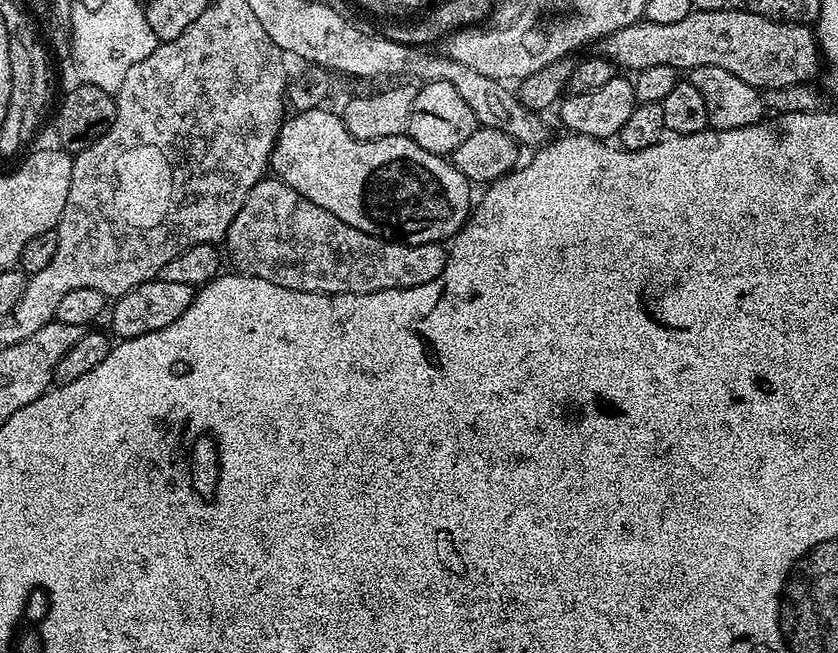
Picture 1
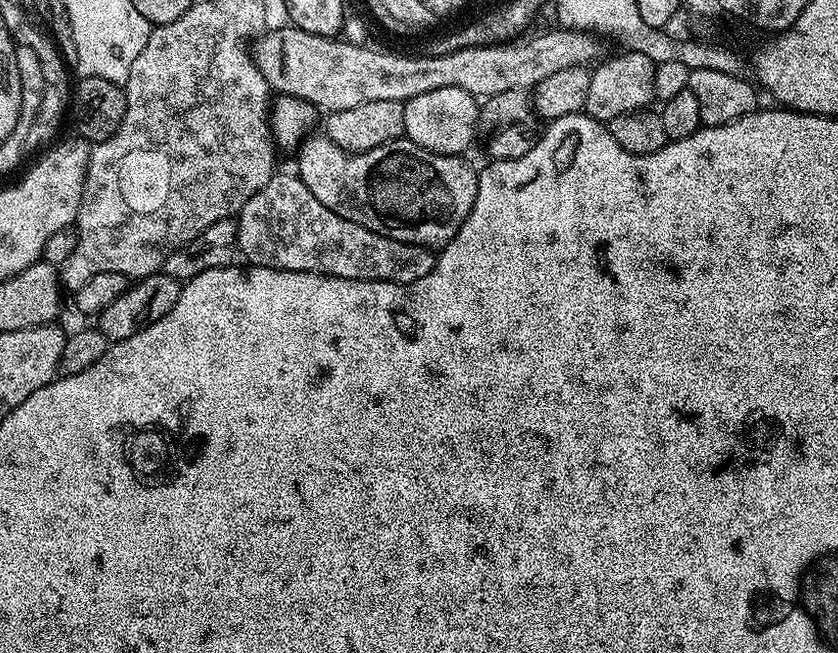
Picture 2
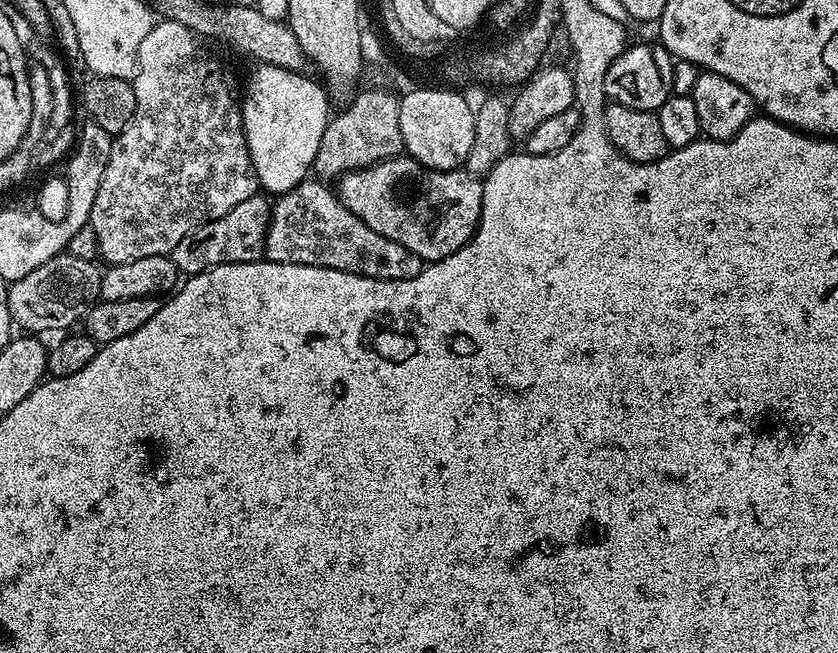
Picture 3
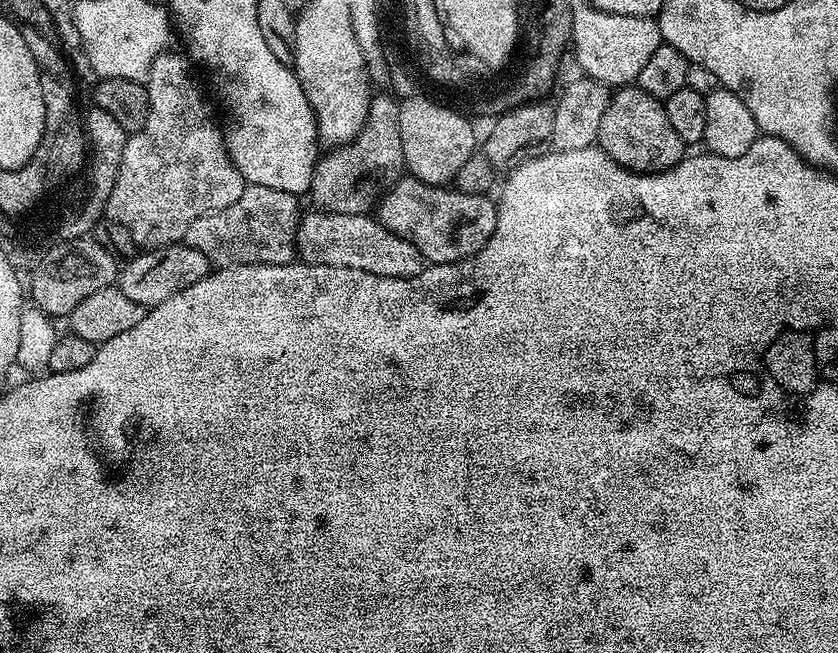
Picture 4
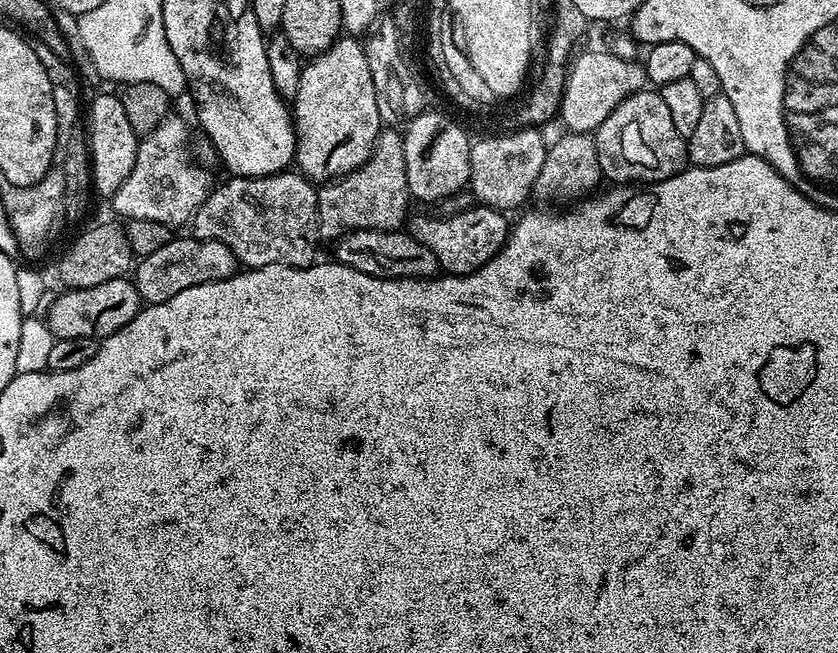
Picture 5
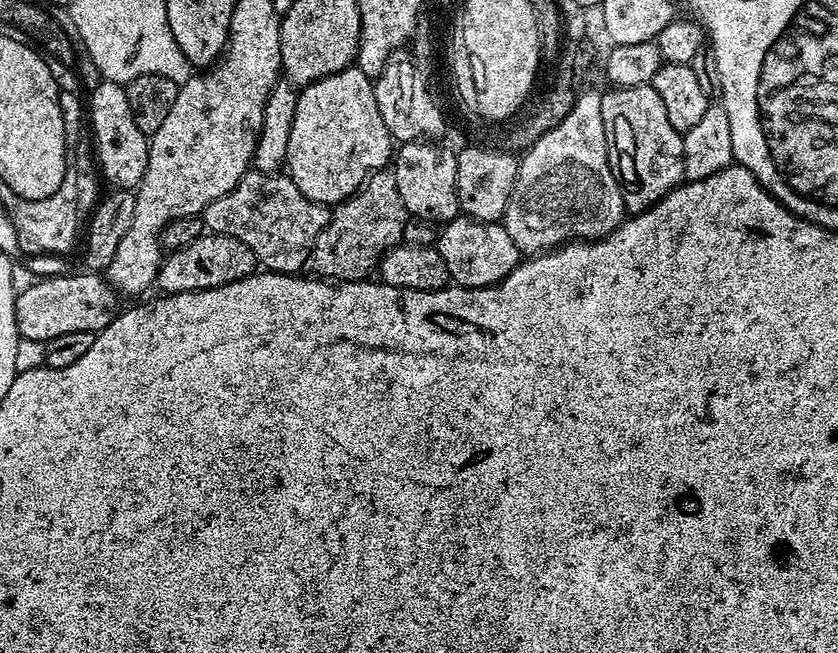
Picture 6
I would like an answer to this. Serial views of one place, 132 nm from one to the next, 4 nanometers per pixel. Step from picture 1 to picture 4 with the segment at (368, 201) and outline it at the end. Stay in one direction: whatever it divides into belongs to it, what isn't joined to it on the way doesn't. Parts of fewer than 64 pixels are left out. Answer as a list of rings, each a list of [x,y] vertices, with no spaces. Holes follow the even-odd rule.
[[[411,174],[401,175],[400,179],[381,195],[379,208],[380,224],[386,226],[386,230],[398,234],[398,238],[414,242],[414,246],[418,246],[428,264],[449,264],[473,256],[491,238],[496,225],[496,206],[487,195],[462,193],[452,186],[423,184]]]

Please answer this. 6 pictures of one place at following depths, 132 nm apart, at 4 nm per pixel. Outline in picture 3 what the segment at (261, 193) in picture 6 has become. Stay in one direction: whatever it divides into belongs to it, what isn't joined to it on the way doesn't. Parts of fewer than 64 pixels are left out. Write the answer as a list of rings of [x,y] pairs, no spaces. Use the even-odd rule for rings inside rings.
[[[263,195],[246,198],[246,202],[234,206],[230,214],[222,214],[222,218],[214,218],[186,234],[186,238],[182,238],[182,242],[178,242],[178,246],[174,246],[170,253],[177,273],[190,277],[200,272],[210,272],[214,268],[250,266],[255,260],[261,259],[264,256],[264,239],[270,226],[273,206],[273,201]]]

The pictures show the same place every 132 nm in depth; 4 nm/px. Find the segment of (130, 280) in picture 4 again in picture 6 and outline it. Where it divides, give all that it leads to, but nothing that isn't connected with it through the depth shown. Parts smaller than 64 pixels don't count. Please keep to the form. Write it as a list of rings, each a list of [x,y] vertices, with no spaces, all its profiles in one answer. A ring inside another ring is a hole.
[[[205,234],[190,242],[190,246],[182,246],[182,250],[169,252],[161,259],[156,284],[164,294],[210,290],[253,275],[257,268],[256,256],[246,246],[246,242],[238,242],[238,238],[229,236]]]

